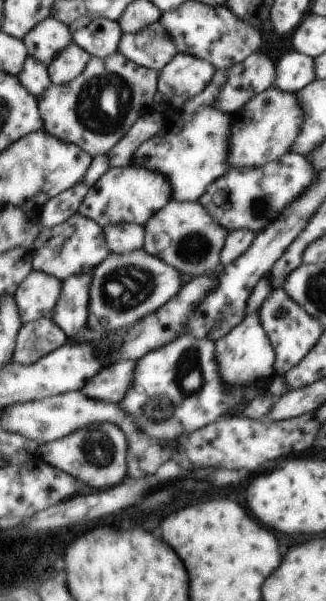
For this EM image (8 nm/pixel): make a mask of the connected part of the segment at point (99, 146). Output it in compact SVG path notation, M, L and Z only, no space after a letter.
M119 52L104 58L90 57L84 71L63 85L49 84L38 96L43 129L76 145L89 157L106 155L107 151L127 133L127 129L145 113L155 93L155 77L152 69L124 59Z

